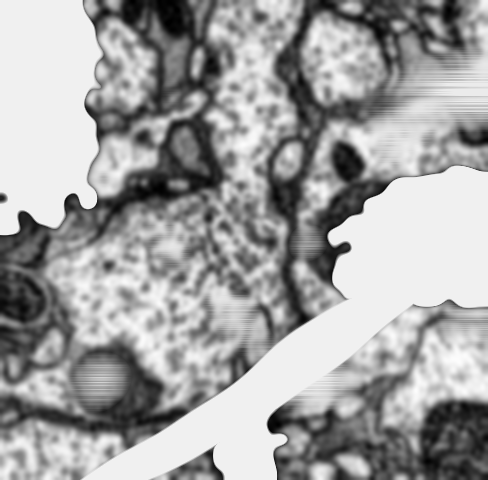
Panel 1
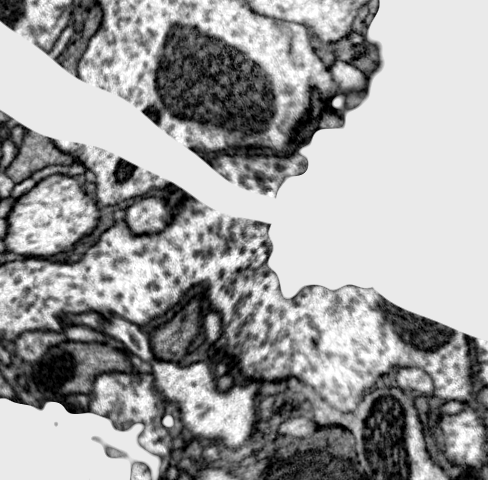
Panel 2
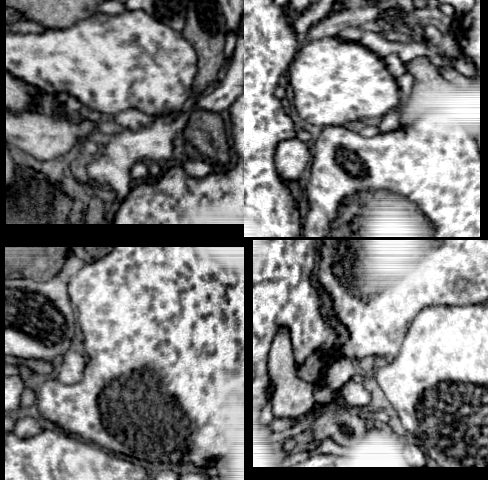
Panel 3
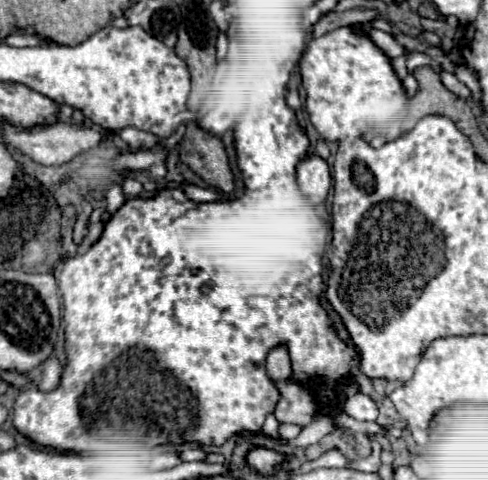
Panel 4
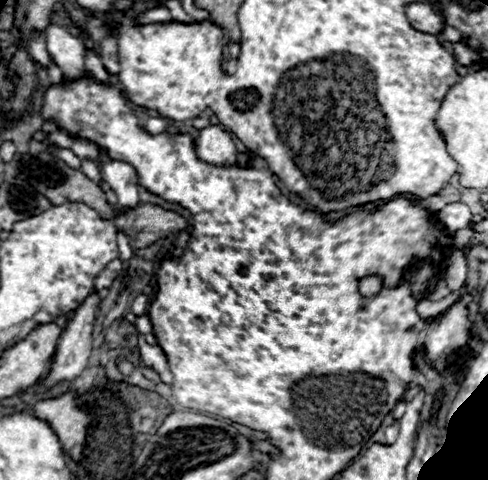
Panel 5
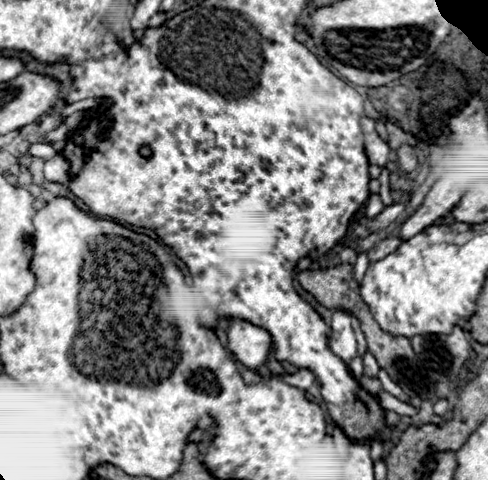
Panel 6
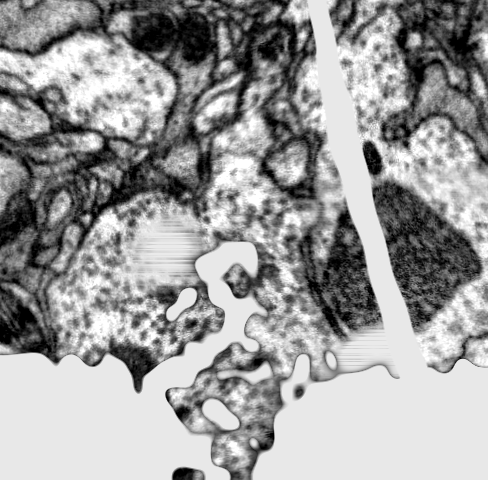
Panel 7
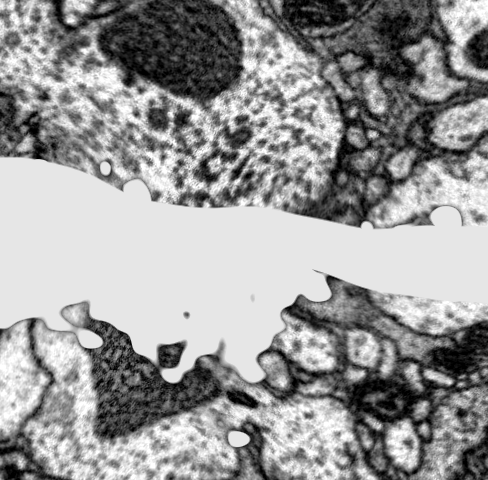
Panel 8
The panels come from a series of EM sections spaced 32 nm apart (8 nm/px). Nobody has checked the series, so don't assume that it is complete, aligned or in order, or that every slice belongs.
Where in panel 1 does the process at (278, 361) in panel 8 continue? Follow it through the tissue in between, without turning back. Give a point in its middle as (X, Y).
(291, 158)

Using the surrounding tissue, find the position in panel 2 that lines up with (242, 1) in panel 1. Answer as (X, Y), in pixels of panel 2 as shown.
(16, 309)

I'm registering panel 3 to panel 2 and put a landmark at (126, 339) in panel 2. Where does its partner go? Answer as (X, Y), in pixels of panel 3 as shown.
(218, 93)

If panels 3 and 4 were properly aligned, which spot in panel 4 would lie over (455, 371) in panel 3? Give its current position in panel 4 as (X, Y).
(470, 392)

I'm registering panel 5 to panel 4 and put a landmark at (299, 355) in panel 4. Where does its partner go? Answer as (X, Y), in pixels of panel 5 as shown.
(372, 261)

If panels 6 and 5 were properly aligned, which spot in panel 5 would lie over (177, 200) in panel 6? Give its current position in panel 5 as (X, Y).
(320, 260)

